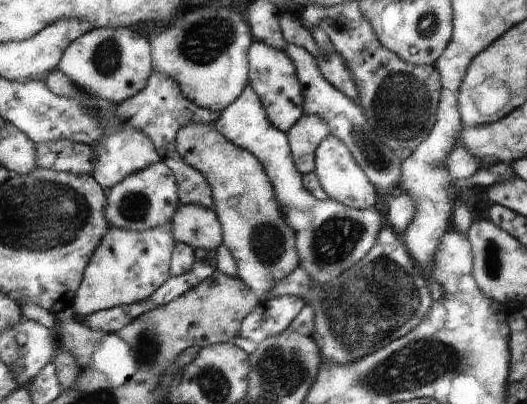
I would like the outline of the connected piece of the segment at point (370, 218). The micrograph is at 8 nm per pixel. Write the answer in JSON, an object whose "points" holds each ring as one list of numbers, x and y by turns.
{"points":[[250,84,234,104,220,112,212,125,224,138,250,151,264,166,276,190,276,198,284,210,284,216,295,231,300,266,307,270,315,284,332,282,367,256,376,242,380,228,387,223,386,215,382,214,383,208,357,209,330,198,320,200,304,187,303,175,295,166,294,155,291,153,290,139,267,118,264,106]]}

